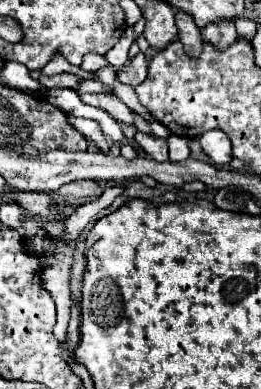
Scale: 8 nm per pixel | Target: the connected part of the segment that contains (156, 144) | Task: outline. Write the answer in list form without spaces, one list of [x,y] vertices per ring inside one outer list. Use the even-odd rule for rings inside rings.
[[[137,132],[135,134],[135,142],[157,162],[167,162],[167,140],[161,140],[161,138],[151,138],[143,132]]]

